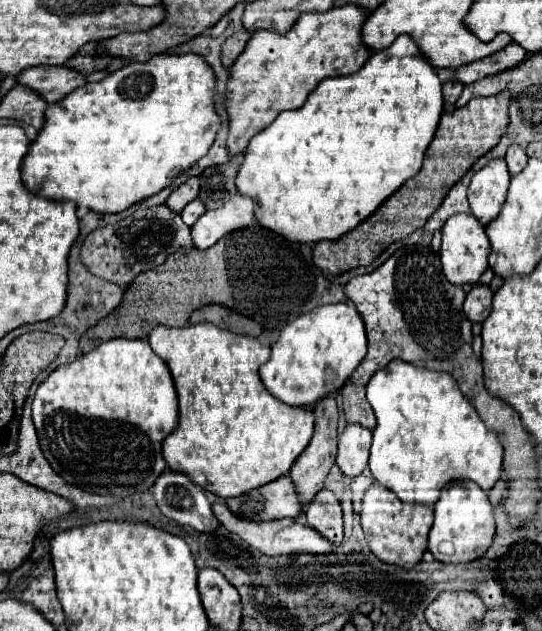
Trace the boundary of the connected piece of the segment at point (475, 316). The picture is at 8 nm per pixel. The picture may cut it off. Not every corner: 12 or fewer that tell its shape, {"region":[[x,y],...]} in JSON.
{"region":[[474,285],[466,295],[464,313],[482,323],[492,309],[492,291]]}

